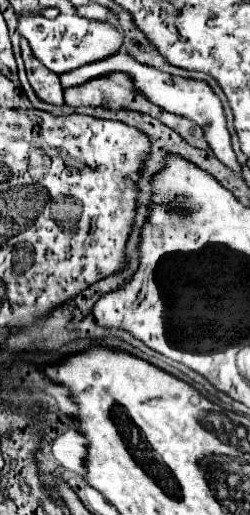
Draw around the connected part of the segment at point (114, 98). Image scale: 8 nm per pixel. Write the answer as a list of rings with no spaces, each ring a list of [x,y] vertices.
[[[109,73],[103,77],[95,77],[83,85],[65,89],[65,103],[71,107],[81,105],[103,105],[109,109],[133,109],[141,113],[149,113],[151,117],[163,121],[165,111],[157,105],[151,105],[141,93],[135,93],[135,85],[131,77],[125,73]]]

